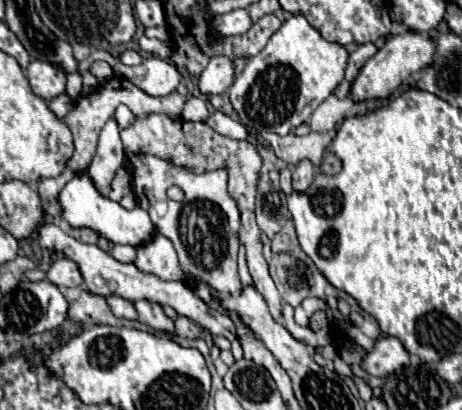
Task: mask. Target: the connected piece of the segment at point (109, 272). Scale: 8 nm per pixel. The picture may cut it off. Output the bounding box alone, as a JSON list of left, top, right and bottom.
[38,223,236,341]

